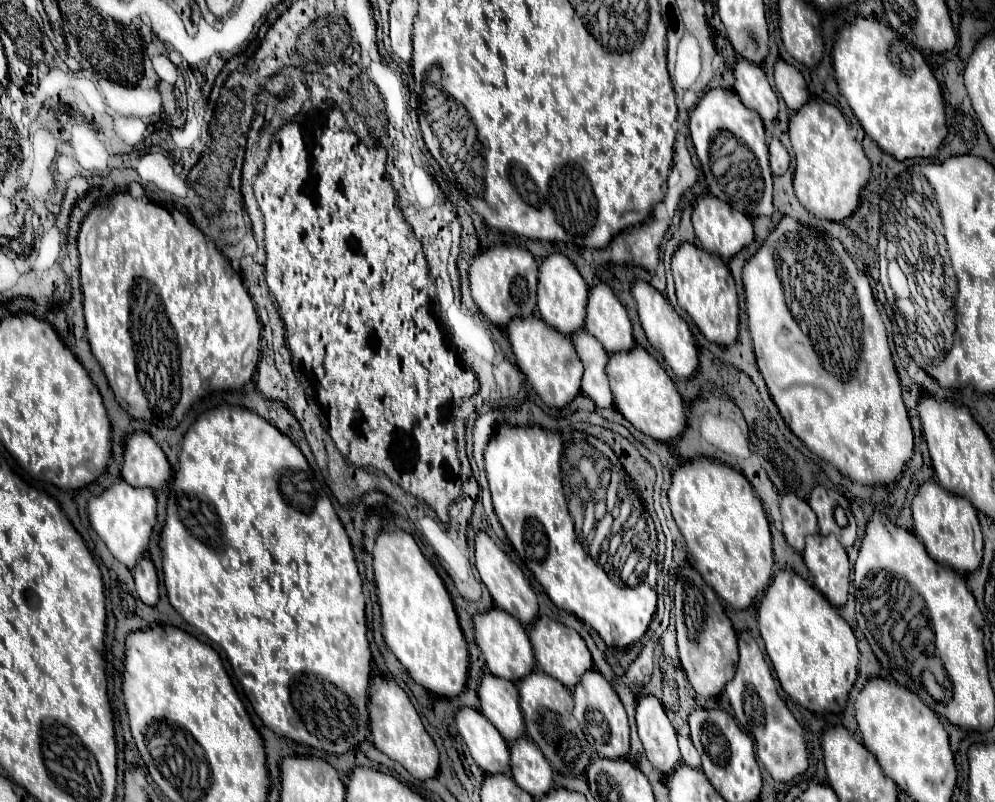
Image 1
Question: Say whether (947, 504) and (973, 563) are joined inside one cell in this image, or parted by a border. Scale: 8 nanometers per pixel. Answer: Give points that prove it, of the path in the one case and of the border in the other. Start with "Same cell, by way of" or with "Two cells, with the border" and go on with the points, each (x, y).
Same cell, by way of (959, 535)

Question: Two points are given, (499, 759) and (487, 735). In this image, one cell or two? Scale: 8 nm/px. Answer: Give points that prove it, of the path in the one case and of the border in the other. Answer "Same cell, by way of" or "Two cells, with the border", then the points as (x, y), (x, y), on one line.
Same cell, by way of (496, 747)

